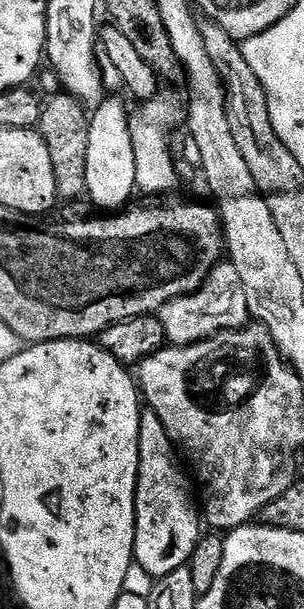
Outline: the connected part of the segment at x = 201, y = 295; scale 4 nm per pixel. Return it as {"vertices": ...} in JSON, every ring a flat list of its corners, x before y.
{"vertices":[[228,262,216,264,197,291,167,302,155,315,163,322,166,341,173,346,197,344,218,335,219,330,243,328,251,320,247,294,243,294,243,282,239,282,235,266]]}

